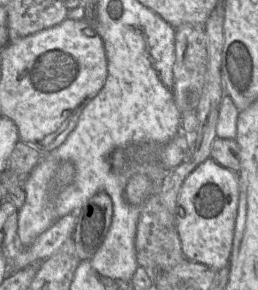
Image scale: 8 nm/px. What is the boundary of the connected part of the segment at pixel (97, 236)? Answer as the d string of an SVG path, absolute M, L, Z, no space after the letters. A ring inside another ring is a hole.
M99 193L91 198L88 203L73 212L77 215L77 224L72 235L76 254L80 262L90 260L102 246L113 219L113 203L106 193Z

